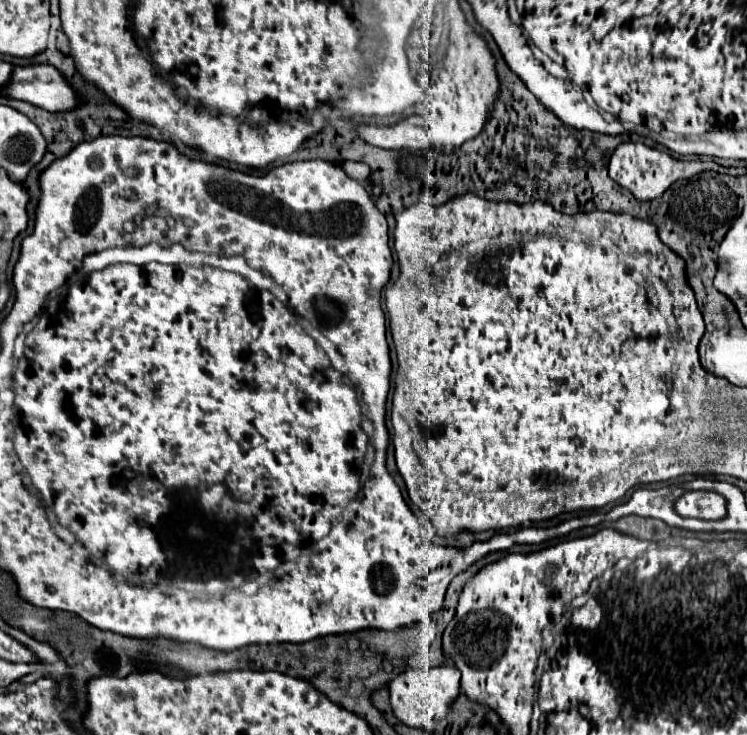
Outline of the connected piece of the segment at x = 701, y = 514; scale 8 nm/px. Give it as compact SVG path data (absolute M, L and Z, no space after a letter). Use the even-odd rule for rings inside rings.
M686 492L674 502L674 510L682 518L722 520L726 516L726 500L716 492Z

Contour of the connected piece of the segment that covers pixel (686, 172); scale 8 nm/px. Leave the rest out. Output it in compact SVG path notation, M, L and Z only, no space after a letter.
M626 142L626 144L620 144L612 154L608 172L614 182L630 190L638 200L652 200L664 194L664 190L668 190L668 186L678 178L690 178L692 174L696 174L696 162L690 164L688 160L676 160L668 152L650 148L640 142Z

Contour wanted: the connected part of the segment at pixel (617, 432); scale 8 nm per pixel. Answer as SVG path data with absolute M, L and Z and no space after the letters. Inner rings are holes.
M472 192L452 198L452 206L450 202L448 206L434 206L432 216L428 216L430 202L426 198L420 198L420 202L396 214L394 250L400 265L400 276L392 284L392 288L386 290L386 310L390 316L390 332L398 354L392 406L392 442L396 448L396 464L398 472L404 478L410 500L430 518L438 536L454 538L462 530L476 534L498 528L518 528L528 522L554 518L562 512L602 508L604 504L622 498L632 486L654 482L654 468L664 468L666 482L666 456L670 458L672 478L686 474L686 462L688 466L696 466L696 450L700 450L700 446L696 444L700 444L700 434L704 434L704 426L700 426L700 422L704 420L696 420L700 418L700 410L704 410L704 406L700 406L700 402L704 402L704 390L700 390L700 374L692 374L692 370L680 370L676 366L676 354L684 354L684 350L676 350L676 326L670 318L664 318L658 298L648 298L648 278L660 278L660 282L664 282L664 288L668 290L675 305L673 314L680 334L684 334L689 348L698 346L704 336L704 320L698 310L694 292L686 280L686 262L678 254L674 254L666 244L662 244L658 228L652 222L638 220L628 214L600 210L560 214L552 208L550 202L490 202ZM480 238L504 242L504 248L476 246L476 242L472 240Z

